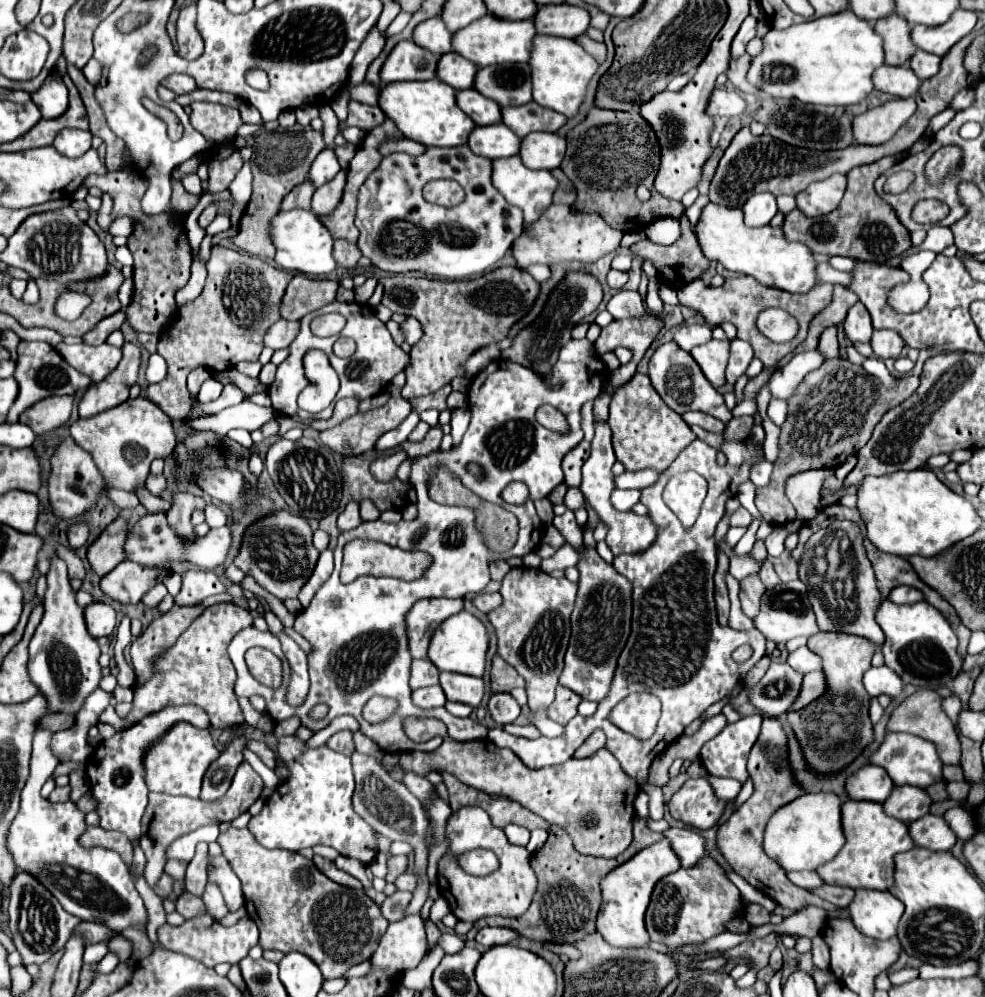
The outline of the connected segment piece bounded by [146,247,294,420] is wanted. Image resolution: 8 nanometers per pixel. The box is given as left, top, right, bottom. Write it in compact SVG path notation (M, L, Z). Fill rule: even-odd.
M212 247L210 259L208 259L206 287L204 287L204 293L194 303L196 315L184 321L184 309L182 309L182 313L178 313L174 321L170 323L170 327L160 335L158 353L168 363L168 375L164 381L150 385L146 391L146 397L154 401L164 413L168 413L171 419L182 420L189 413L192 404L187 389L187 377L192 369L196 369L198 365L206 365L212 371L226 371L226 369L232 369L240 361L258 361L260 351L264 347L262 343L264 333L270 329L270 325L274 325L280 319L280 301L292 277L294 273L272 267L258 257L242 255L238 251L224 249L224 247Z

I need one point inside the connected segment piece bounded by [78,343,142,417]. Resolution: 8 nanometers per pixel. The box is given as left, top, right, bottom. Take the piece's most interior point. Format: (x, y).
(112, 390)

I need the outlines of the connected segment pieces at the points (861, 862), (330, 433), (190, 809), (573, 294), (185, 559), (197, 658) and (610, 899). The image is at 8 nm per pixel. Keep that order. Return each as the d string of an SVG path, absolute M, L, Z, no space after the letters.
M844 801L842 803L842 829L844 829L844 849L836 855L836 859L828 861L826 865L820 865L816 873L822 877L828 885L840 885L850 889L878 889L886 891L892 887L892 873L894 873L894 855L900 851L908 851L914 847L908 827L886 815L882 809L882 803L874 801Z
M403 374L396 375L392 381L388 384L387 390L390 392L391 397L388 399L388 403L384 403L382 407L376 407L376 409L370 409L366 413L356 413L354 417L350 419L344 419L340 425L332 427L332 429L326 429L326 431L320 431L320 441L330 447L334 453L338 453L340 457L356 457L356 455L362 455L364 451L372 451L374 449L374 443L378 441L380 435L384 435L386 431L390 429L396 429L406 417L408 413L412 411L412 405L410 401L402 399L400 392L406 382L406 376Z
M244 761L238 767L238 771L236 771L236 775L232 779L232 785L228 789L228 793L222 799L218 799L218 801L206 803L202 799L174 797L174 795L168 795L168 793L150 793L150 801L148 801L146 813L142 817L142 829L144 829L144 833L142 833L142 839L140 839L140 847L144 849L146 859L148 859L144 875L146 875L148 883L154 887L156 895L160 895L164 899L164 897L168 897L172 893L172 877L168 873L162 873L164 871L164 865L166 865L164 849L168 847L168 843L172 843L174 839L178 839L178 837L182 837L182 835L186 835L190 831L196 831L198 827L204 827L204 825L210 825L210 823L230 823L230 821L234 821L238 815L242 815L244 811L248 811L248 807L260 797L262 787L264 787L264 783L262 783L260 775Z
M568 271L566 277L548 295L548 301L546 301L542 313L538 315L538 319L534 323L530 323L528 327L524 327L512 339L512 347L504 349L502 357L508 359L508 361L516 361L516 363L532 369L532 371L536 371L542 377L550 375L552 373L552 365L556 363L560 347L570 341L572 327L580 319L584 319L586 315L594 313L594 309L600 305L600 301L602 301L602 287L600 287L598 279L592 273Z
M158 511L158 513L148 513L144 515L134 527L130 527L128 535L126 535L126 545L124 545L124 553L126 559L136 561L138 565L144 567L154 567L154 569L172 569L172 563L184 563L188 567L196 567L196 569L216 569L218 565L224 563L226 553L230 549L232 537L230 537L230 529L228 527L220 527L220 529L210 529L208 535L204 537L194 537L194 539L184 539L180 537L170 523L166 521L166 513Z
M216 603L216 605L210 605L200 617L196 617L192 621L192 625L180 635L180 639L176 641L176 645L172 645L172 649L168 649L158 661L156 661L156 675L152 679L148 679L142 687L134 689L134 703L132 703L132 711L122 719L117 719L117 714L113 711L111 706L107 707L105 711L99 716L99 722L111 724L117 731L124 730L130 725L134 725L150 715L150 713L156 713L164 707L170 707L170 705L198 705L202 707L208 715L210 715L210 723L214 729L226 729L228 725L244 725L244 713L236 701L236 695L234 695L234 681L236 681L236 671L234 671L234 665L228 657L228 645L232 641L232 637L244 629L244 627L250 627L252 625L252 613L234 605L234 603Z
M658 841L636 853L628 863L618 865L602 879L602 907L598 913L598 933L614 947L648 947L644 913L654 885L668 873L680 869L680 861L668 841Z

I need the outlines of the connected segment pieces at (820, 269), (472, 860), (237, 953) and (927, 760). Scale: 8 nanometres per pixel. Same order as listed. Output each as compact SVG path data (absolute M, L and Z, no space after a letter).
M816 255L816 261L818 261L818 265L816 265L816 285L820 285L820 283L832 283L832 285L846 285L848 281L850 281L850 275L848 273L842 273L842 271L836 271L836 269L832 269L830 267L830 263L828 263L828 257L824 257L824 255Z
M472 849L468 853L462 853L456 863L460 863L460 869L464 869L472 877L484 877L498 869L496 855L486 849Z
M210 915L196 917L186 921L184 925L172 926L168 923L158 929L158 943L164 949L172 949L176 953L184 953L196 961L202 961L206 967L214 967L218 963L238 963L248 955L248 951L258 943L258 927L250 917L240 919L234 927L224 927Z
M886 733L882 745L870 757L870 763L884 767L896 785L914 785L926 789L928 785L942 779L942 761L936 753L934 743L908 733Z

